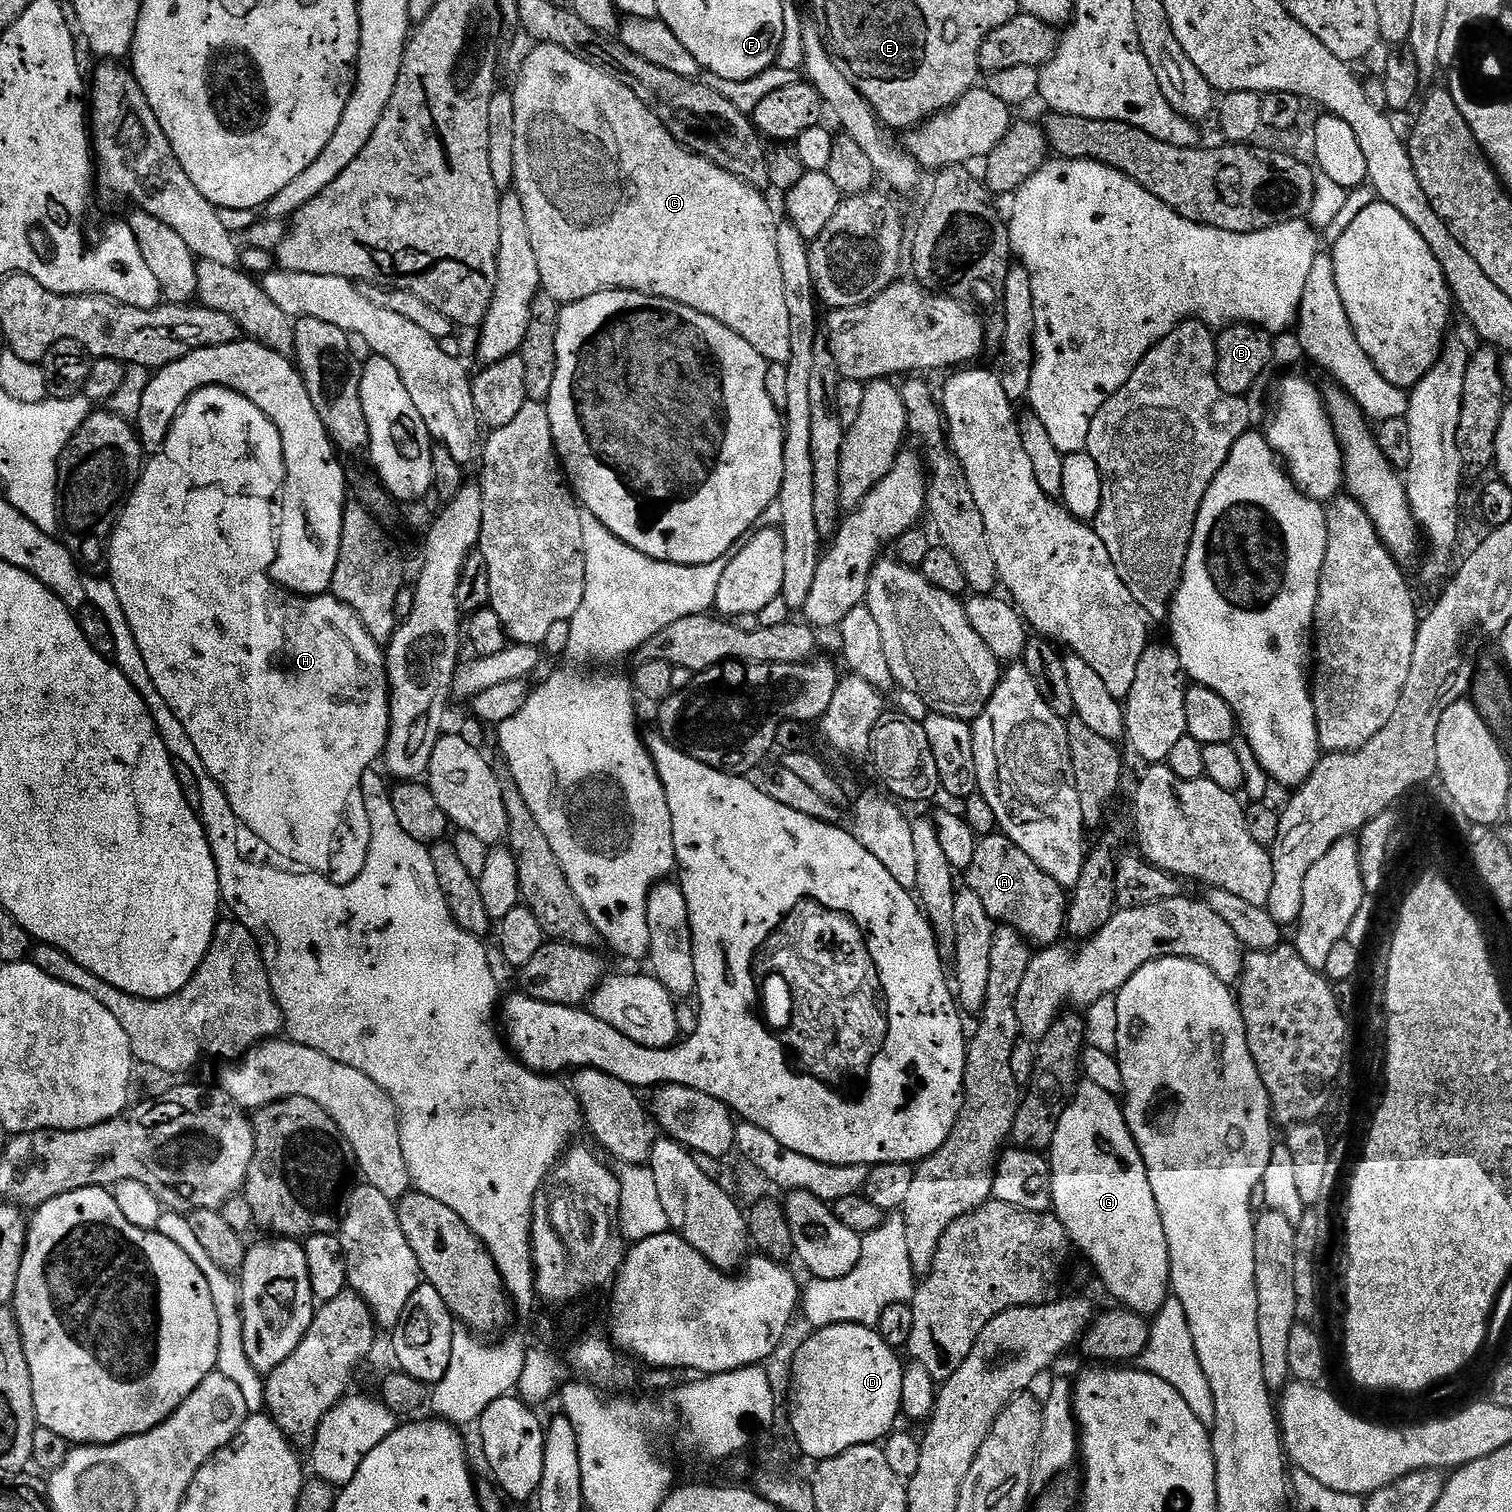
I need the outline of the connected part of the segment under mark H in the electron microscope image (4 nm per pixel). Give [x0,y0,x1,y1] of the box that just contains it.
[107,384,390,868]

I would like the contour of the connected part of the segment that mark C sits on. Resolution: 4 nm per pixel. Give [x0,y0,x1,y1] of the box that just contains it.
[511,43,792,364]

